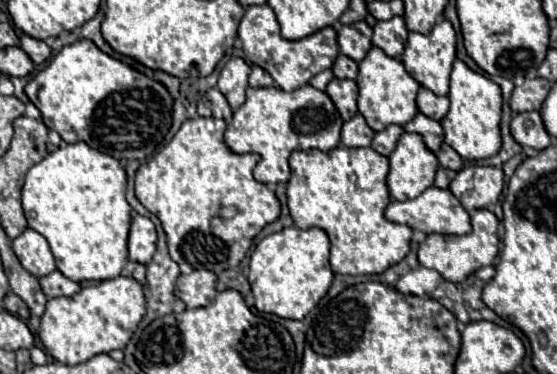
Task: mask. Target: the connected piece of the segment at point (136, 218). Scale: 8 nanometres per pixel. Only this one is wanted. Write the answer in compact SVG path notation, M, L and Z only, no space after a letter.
M138 212L132 214L128 250L130 250L130 260L140 264L148 264L156 252L156 228L152 220L140 216Z

